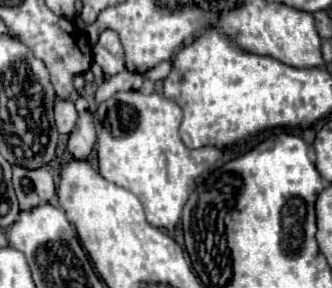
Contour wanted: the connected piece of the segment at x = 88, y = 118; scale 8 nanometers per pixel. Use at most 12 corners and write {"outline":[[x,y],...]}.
{"outline":[[93,112],[79,114],[69,134],[75,158],[87,158],[95,146]]}

